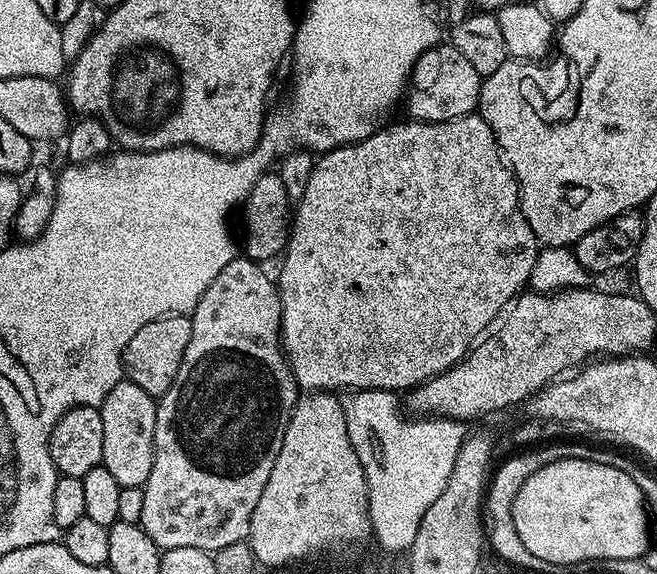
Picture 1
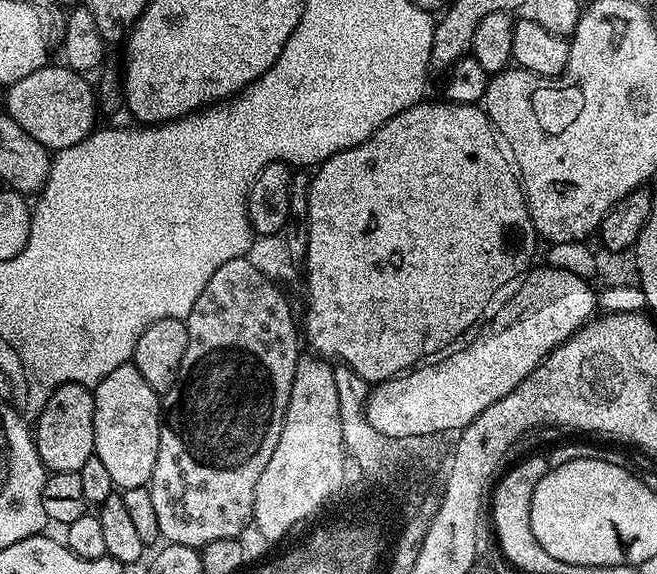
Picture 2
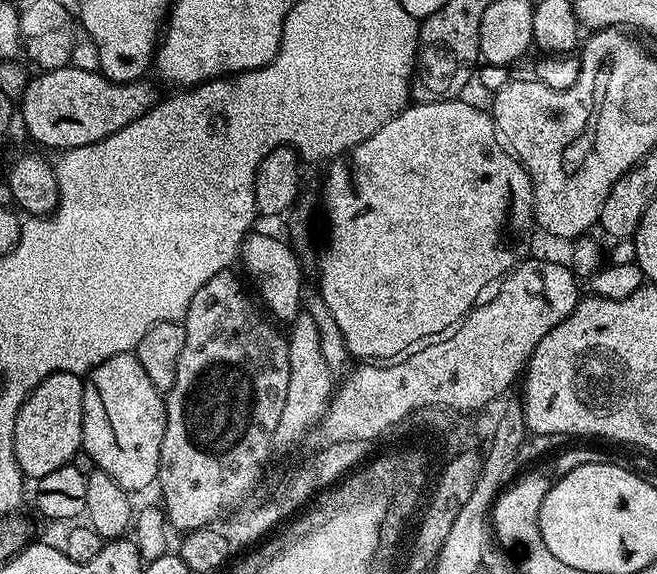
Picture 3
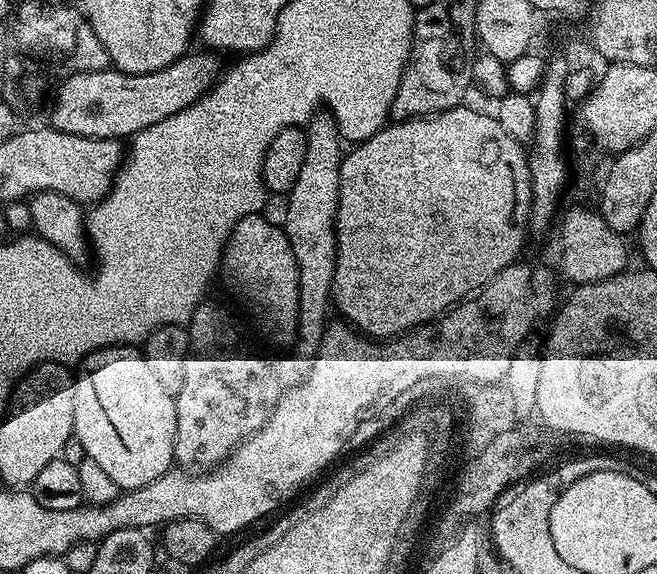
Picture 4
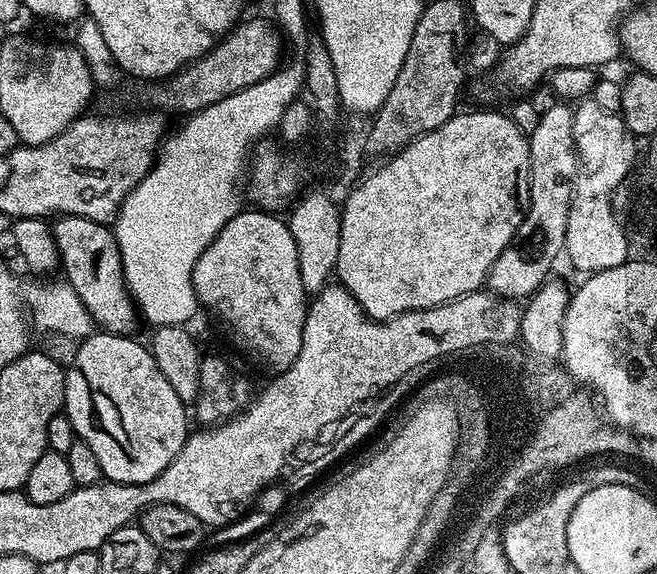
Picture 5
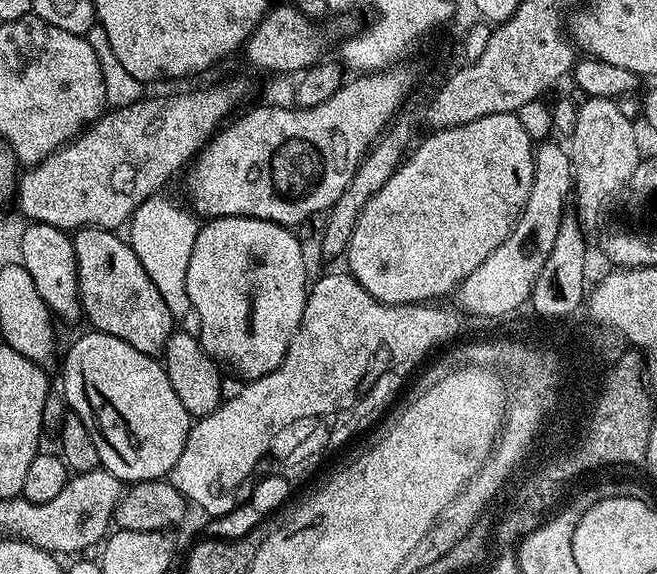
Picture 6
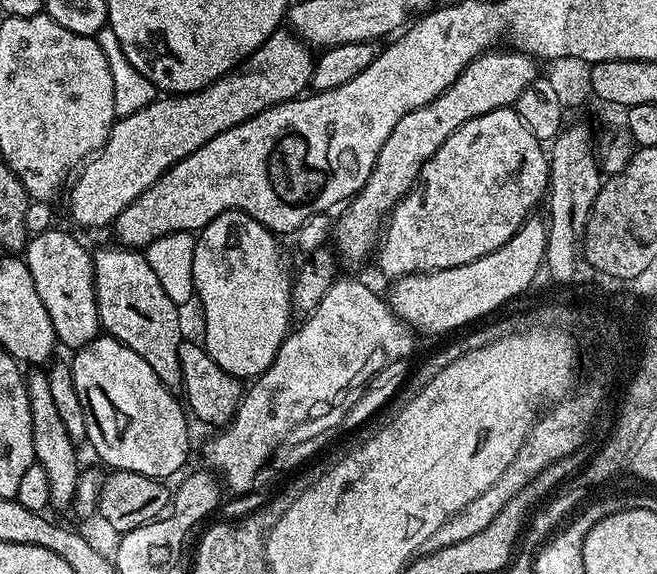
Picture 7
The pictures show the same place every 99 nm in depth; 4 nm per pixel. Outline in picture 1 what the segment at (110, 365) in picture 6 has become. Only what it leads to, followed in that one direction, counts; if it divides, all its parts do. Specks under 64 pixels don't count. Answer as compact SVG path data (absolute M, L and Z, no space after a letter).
M131 380L120 381L100 404L102 414L103 465L110 470L121 488L143 489L150 478L150 466L154 454L154 426L156 425L157 401L142 386L134 386Z

